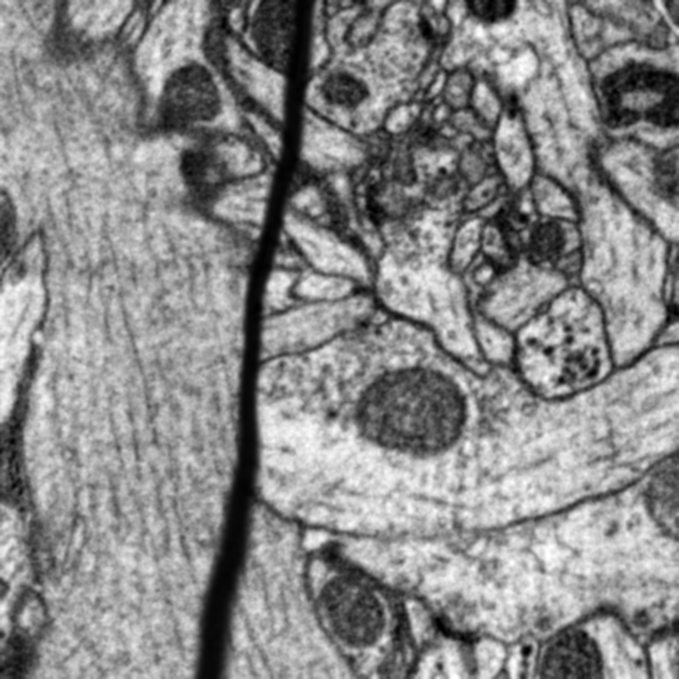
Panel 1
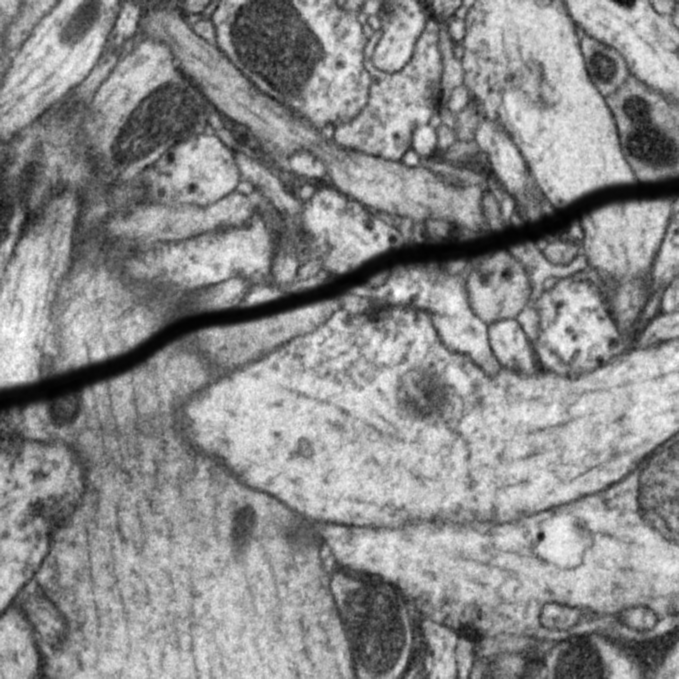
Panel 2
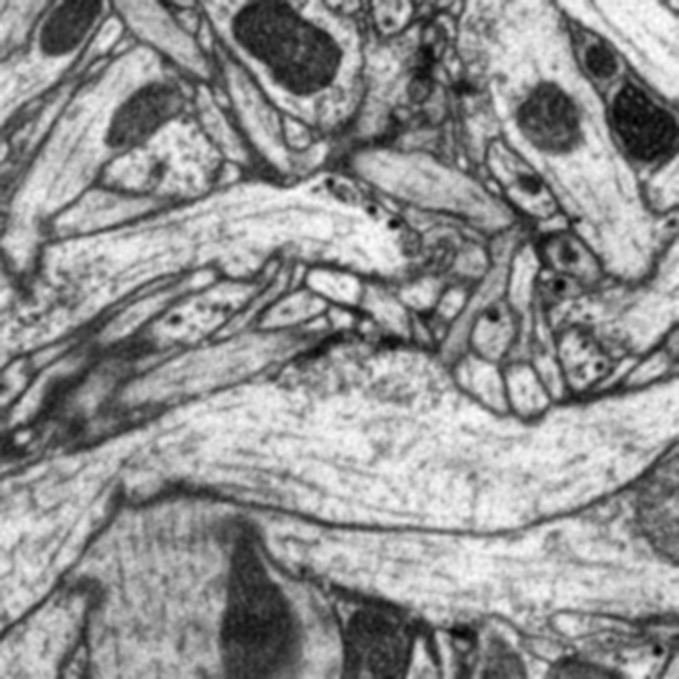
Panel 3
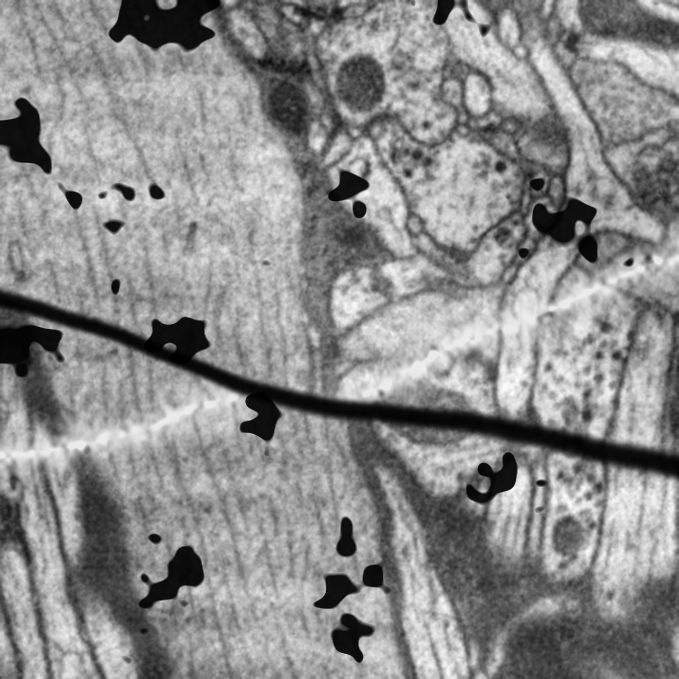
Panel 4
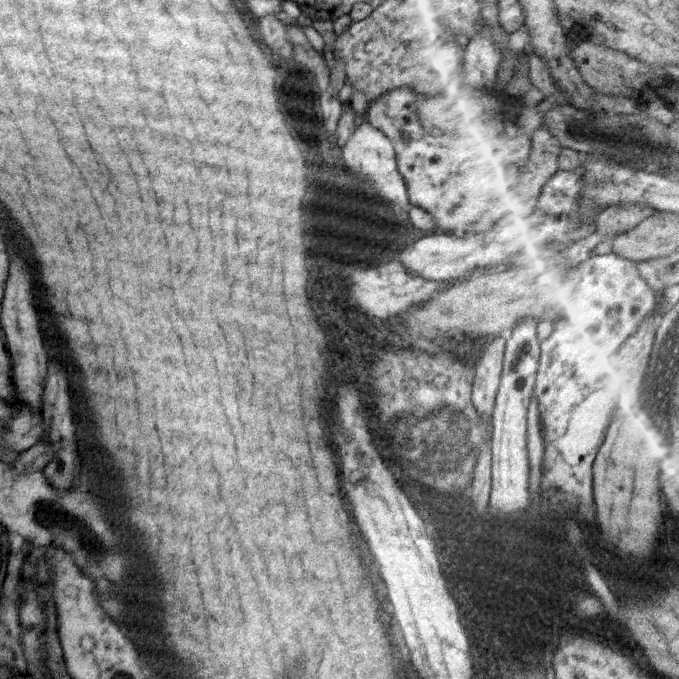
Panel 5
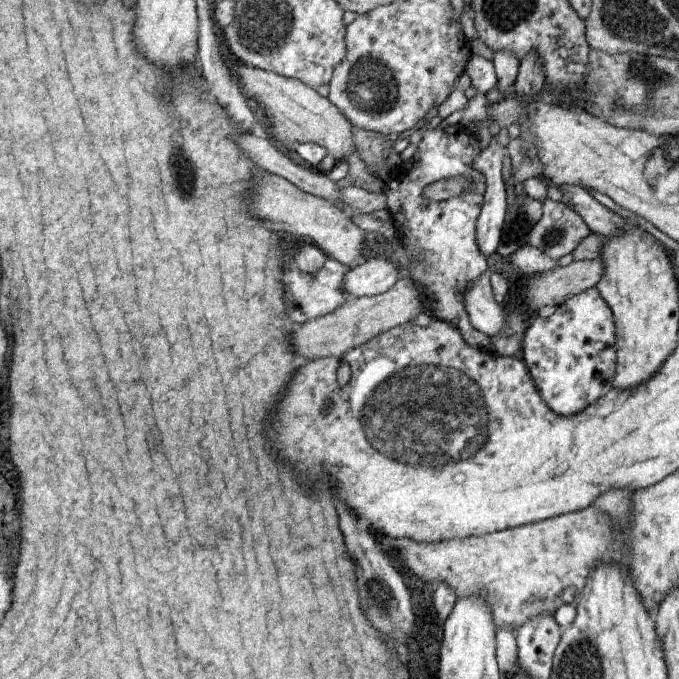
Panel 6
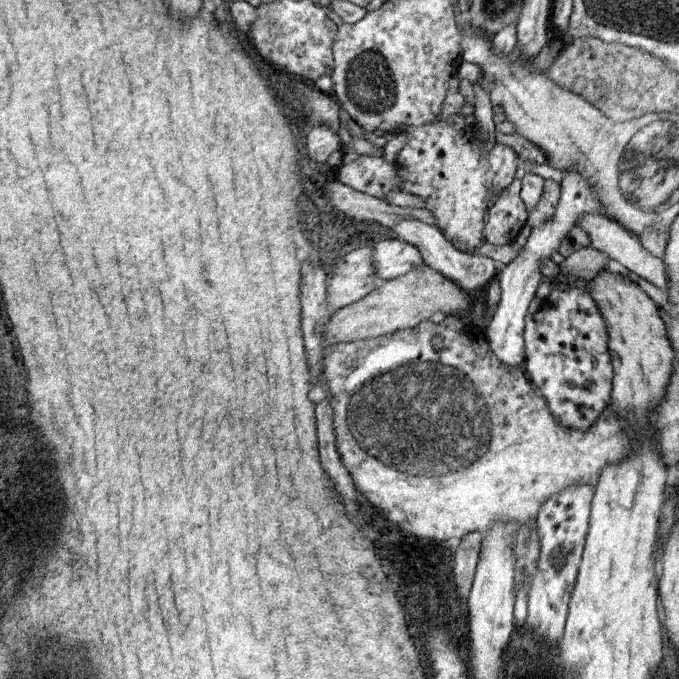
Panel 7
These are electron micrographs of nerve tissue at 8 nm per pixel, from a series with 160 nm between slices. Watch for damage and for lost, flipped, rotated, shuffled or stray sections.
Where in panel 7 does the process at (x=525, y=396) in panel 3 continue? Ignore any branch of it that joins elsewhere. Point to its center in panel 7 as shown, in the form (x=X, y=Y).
(x=471, y=273)

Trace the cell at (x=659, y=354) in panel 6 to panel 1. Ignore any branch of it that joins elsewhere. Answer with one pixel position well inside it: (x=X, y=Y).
(x=510, y=13)

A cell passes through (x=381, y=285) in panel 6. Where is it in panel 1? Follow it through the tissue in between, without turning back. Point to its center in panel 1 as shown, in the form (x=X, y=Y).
(x=312, y=287)

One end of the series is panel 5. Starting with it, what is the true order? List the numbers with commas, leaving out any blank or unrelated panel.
5, 4, 7, 6, 1, 2, 3

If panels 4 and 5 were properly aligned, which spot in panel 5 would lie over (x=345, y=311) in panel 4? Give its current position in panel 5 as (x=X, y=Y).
(x=353, y=301)

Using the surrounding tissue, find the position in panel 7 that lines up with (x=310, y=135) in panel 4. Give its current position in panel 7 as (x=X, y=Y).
(x=322, y=127)

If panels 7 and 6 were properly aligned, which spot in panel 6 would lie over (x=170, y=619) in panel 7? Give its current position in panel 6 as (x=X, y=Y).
(x=191, y=620)

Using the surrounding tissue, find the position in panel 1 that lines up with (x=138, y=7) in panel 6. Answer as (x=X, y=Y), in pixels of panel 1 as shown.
(x=157, y=10)

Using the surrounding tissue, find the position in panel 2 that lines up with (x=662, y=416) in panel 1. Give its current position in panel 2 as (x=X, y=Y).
(x=669, y=403)

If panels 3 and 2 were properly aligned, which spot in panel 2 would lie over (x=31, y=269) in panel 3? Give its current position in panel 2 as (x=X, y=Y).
(x=39, y=292)

